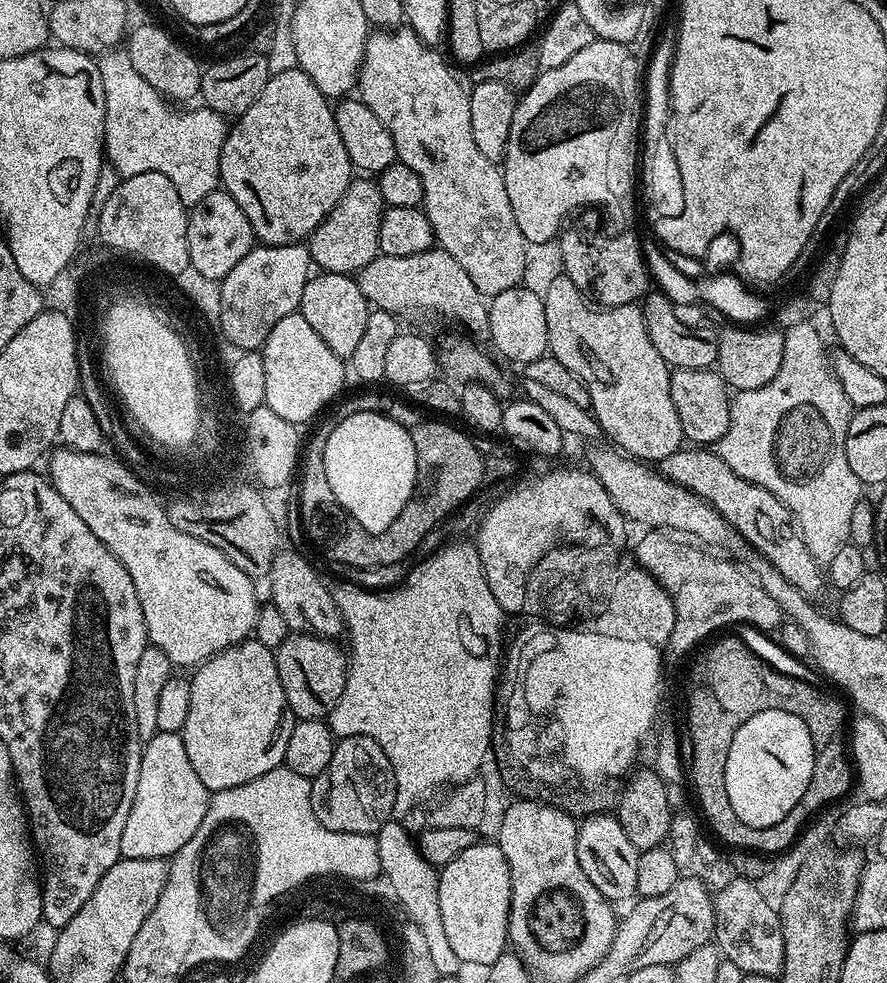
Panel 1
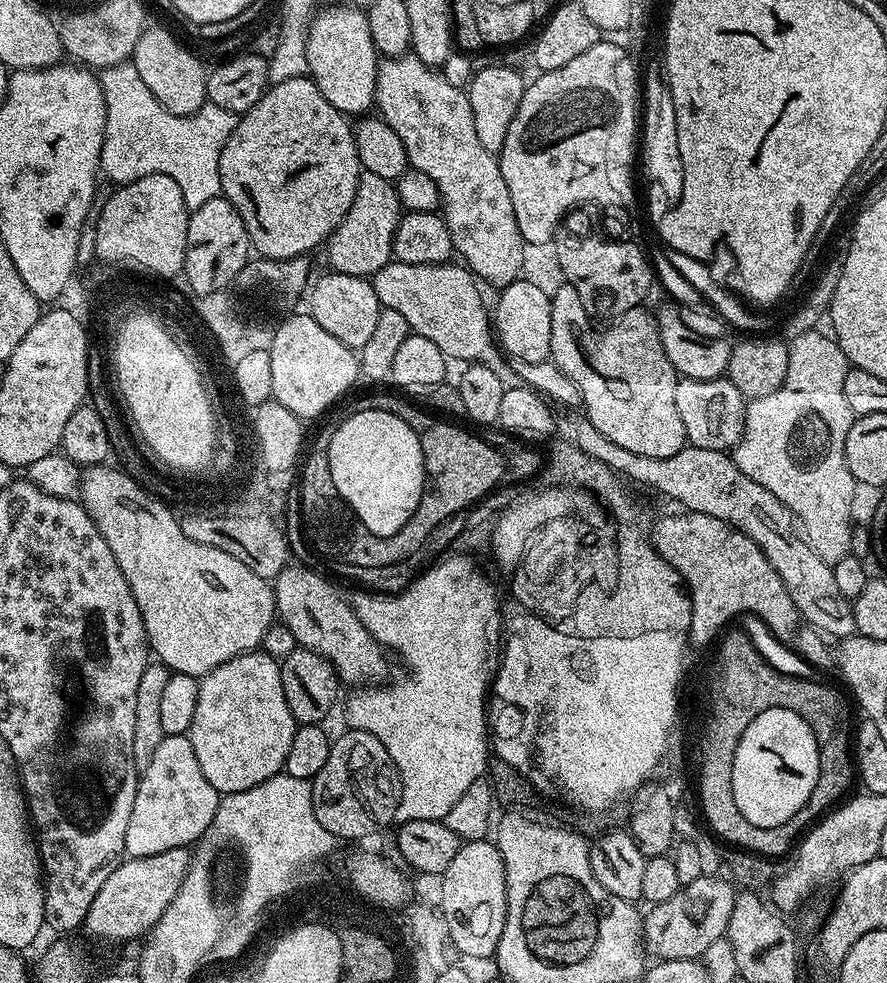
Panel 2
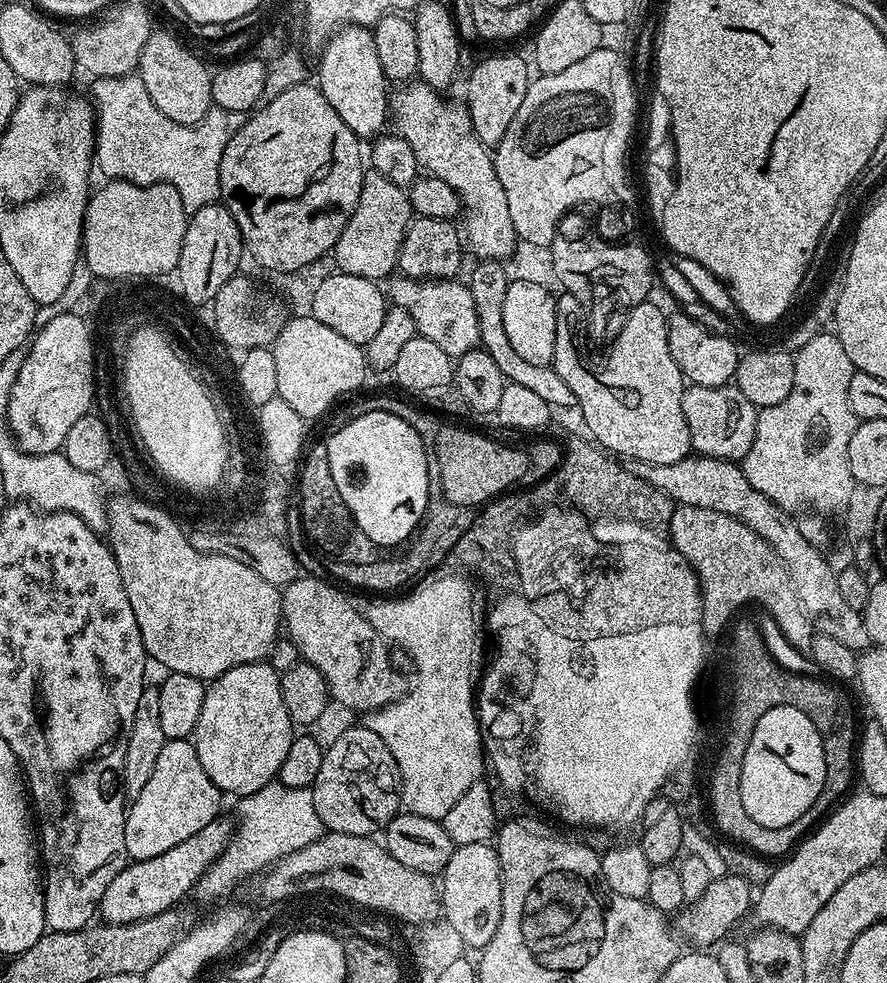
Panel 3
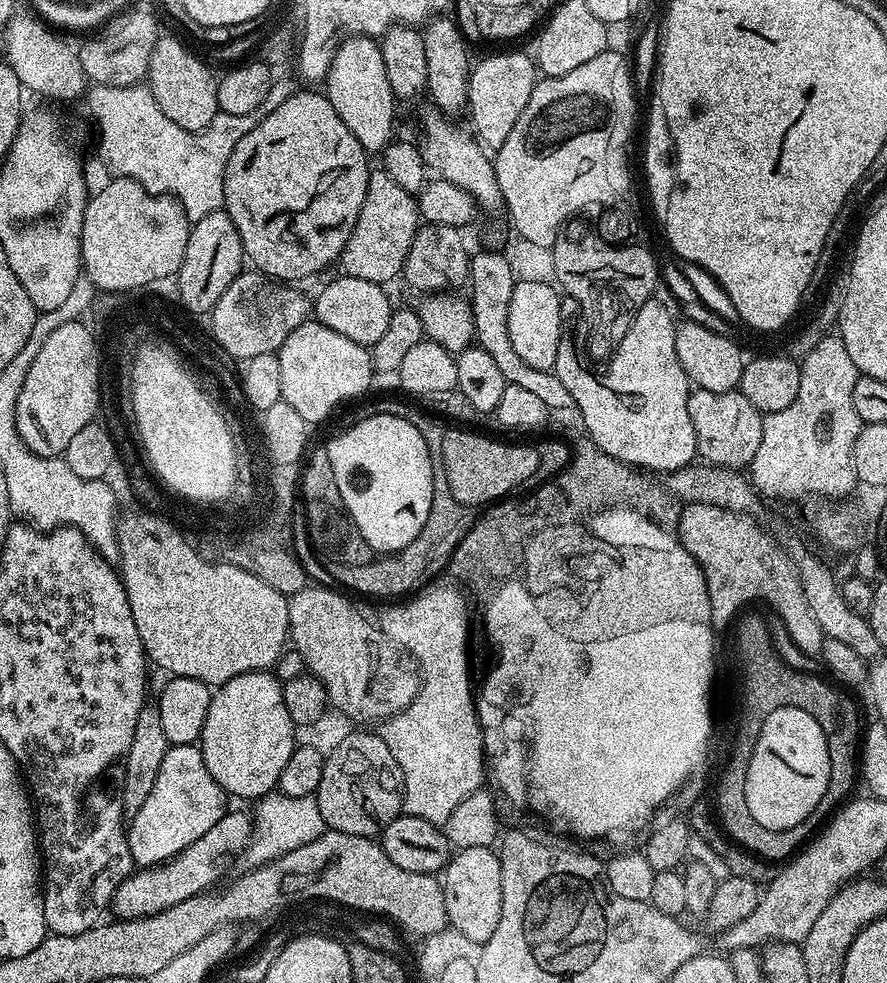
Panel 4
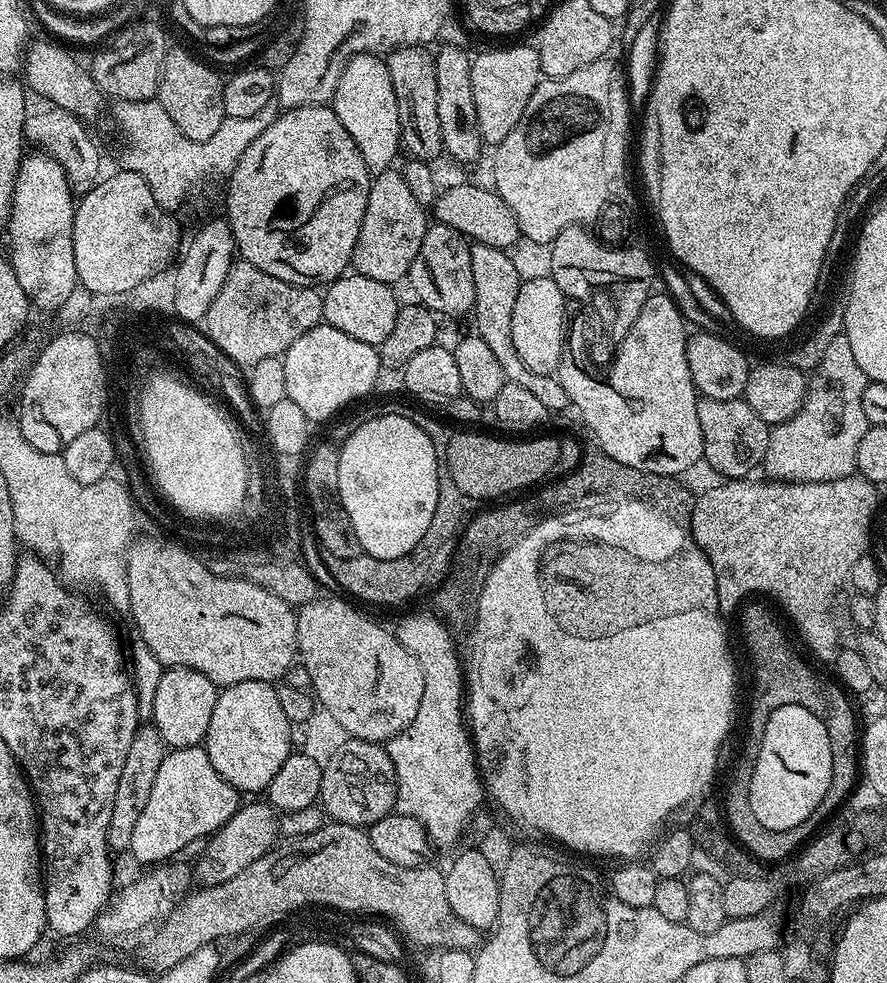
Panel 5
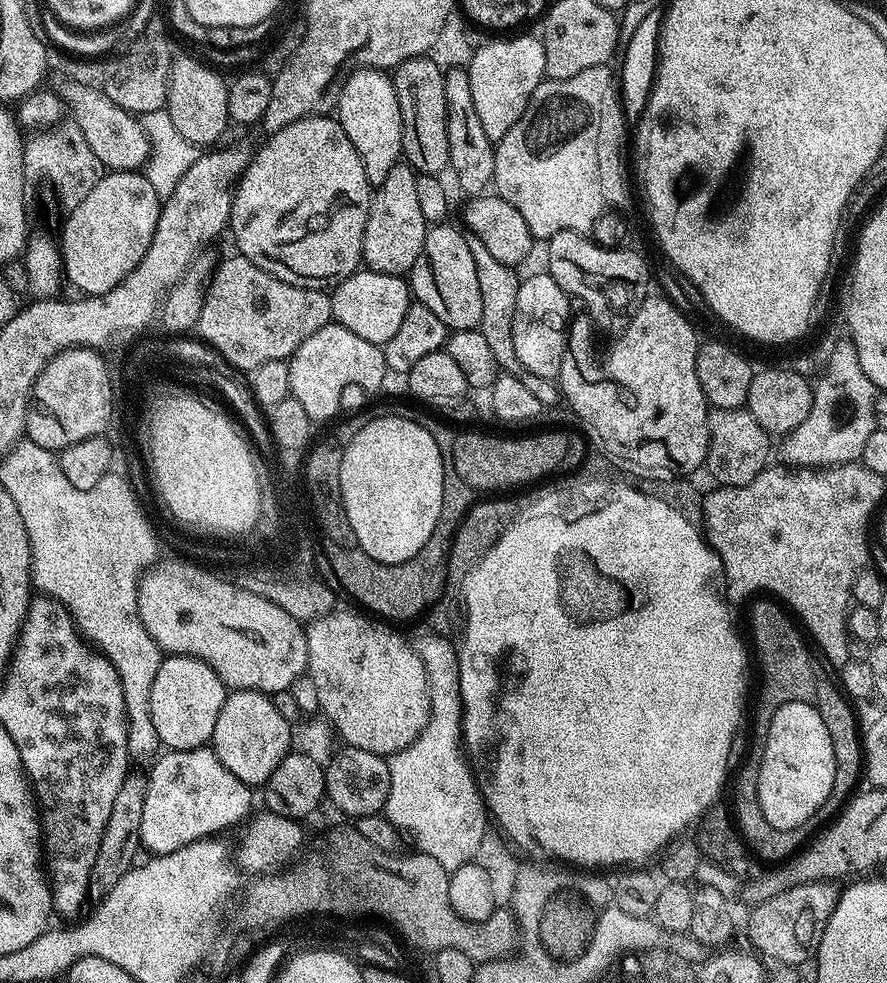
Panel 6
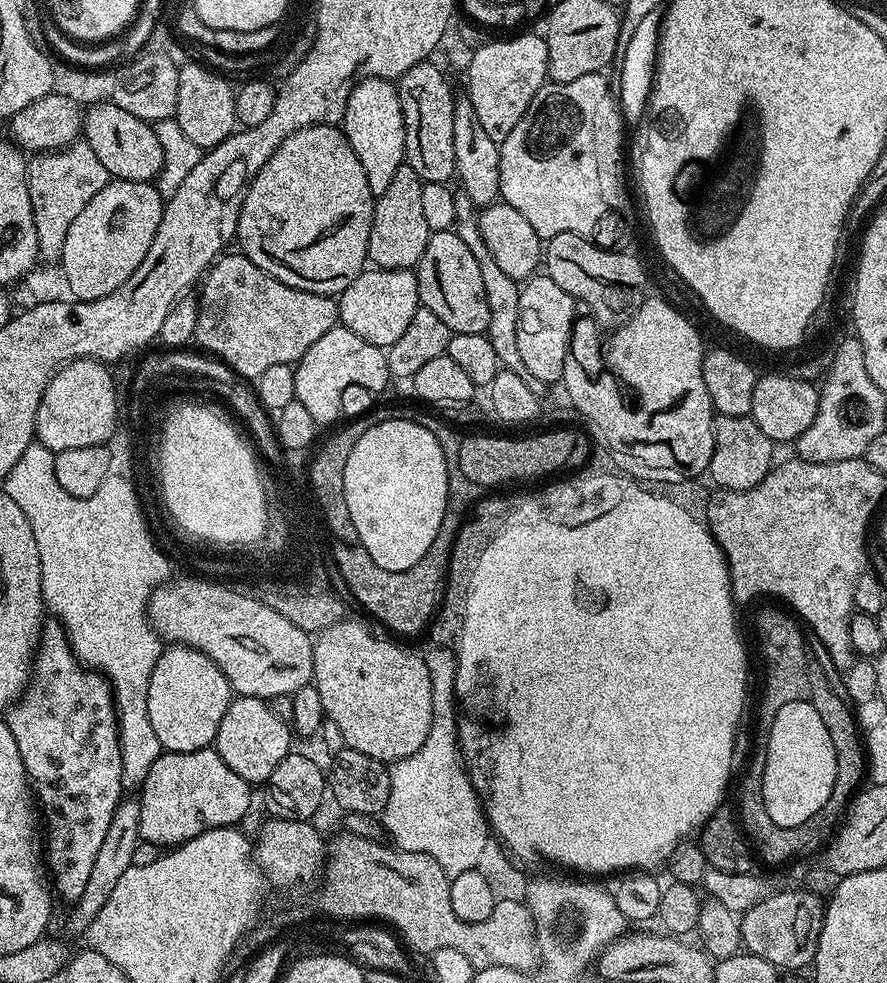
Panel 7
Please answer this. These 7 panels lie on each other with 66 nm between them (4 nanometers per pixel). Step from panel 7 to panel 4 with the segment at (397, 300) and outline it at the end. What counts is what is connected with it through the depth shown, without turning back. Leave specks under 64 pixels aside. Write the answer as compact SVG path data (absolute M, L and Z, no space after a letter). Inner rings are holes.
M337 275L337 280L332 280L320 293L314 296L314 316L319 323L325 324L334 334L342 334L342 338L350 338L350 342L358 342L363 348L371 349L373 344L382 338L386 326L390 326L390 318L394 311L394 304L388 301L388 296L383 287L374 282L366 282L366 278Z

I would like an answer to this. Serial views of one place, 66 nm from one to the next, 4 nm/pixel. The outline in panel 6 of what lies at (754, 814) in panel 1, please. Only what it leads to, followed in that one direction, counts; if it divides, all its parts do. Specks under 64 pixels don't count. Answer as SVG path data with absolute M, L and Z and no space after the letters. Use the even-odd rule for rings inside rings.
M790 702L776 716L774 738L769 738L760 753L758 765L758 802L766 822L778 830L790 830L802 826L816 814L816 811L830 798L834 786L834 742L830 742L830 732L825 731L823 723L815 713L806 710L804 702Z

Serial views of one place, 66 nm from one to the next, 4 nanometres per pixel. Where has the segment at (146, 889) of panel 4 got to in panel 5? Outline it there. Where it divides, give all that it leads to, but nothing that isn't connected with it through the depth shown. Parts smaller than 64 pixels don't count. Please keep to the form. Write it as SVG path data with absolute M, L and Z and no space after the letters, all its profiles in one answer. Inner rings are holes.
M252 798L249 802L241 803L240 808L230 818L230 822L223 824L220 829L212 833L207 841L208 849L204 852L204 857L197 862L197 872L194 876L202 880L201 883L221 884L234 874L242 874L250 862L262 858L266 853L273 851L276 840L276 828L278 832L278 813L271 804L260 798Z

